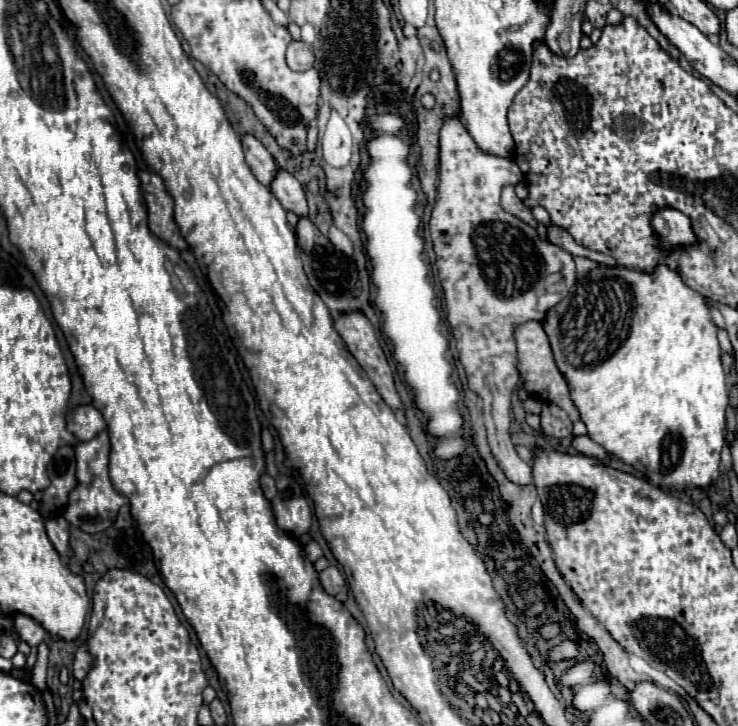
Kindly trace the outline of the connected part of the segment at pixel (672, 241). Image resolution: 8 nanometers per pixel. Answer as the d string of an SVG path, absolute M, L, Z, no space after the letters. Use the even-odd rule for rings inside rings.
M659 207L651 215L651 227L657 237L657 245L661 253L671 253L681 247L697 245L699 239L693 231L689 215L673 209L673 207Z

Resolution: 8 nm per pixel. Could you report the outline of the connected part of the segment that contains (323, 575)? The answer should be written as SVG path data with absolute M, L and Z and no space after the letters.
M327 567L319 573L319 581L329 595L337 595L345 587L345 579L337 567Z

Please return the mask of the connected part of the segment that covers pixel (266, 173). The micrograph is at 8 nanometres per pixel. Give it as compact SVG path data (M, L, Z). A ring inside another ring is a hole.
M253 135L241 137L241 143L243 143L243 151L245 151L245 161L251 167L257 181L263 183L265 187L271 187L271 181L275 179L277 169L279 169L273 155L269 155L269 151Z

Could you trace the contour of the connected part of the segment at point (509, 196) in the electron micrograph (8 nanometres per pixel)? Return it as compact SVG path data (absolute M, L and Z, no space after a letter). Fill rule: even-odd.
M505 185L505 187L503 187L503 193L501 193L501 205L503 205L505 211L513 213L515 217L523 219L525 223L529 223L529 225L533 225L533 227L537 225L537 221L533 219L529 207L525 207L523 201L515 195L515 187L513 187L513 185Z

